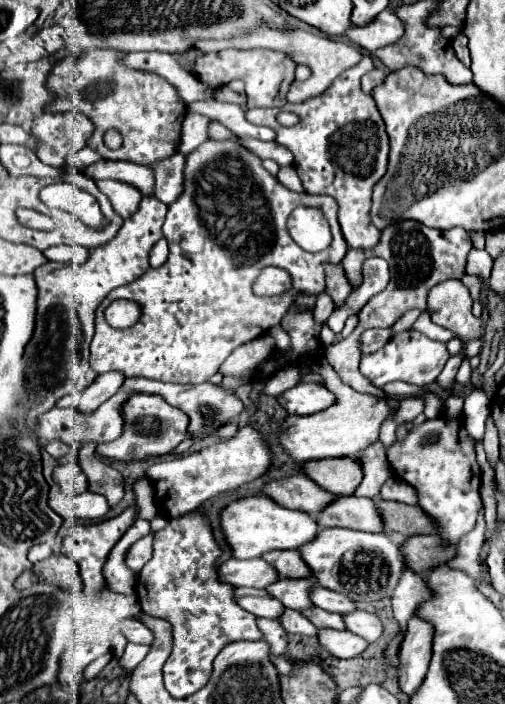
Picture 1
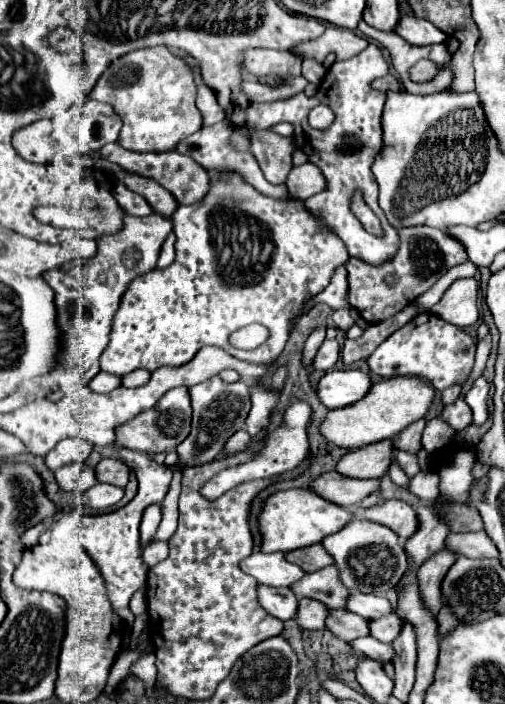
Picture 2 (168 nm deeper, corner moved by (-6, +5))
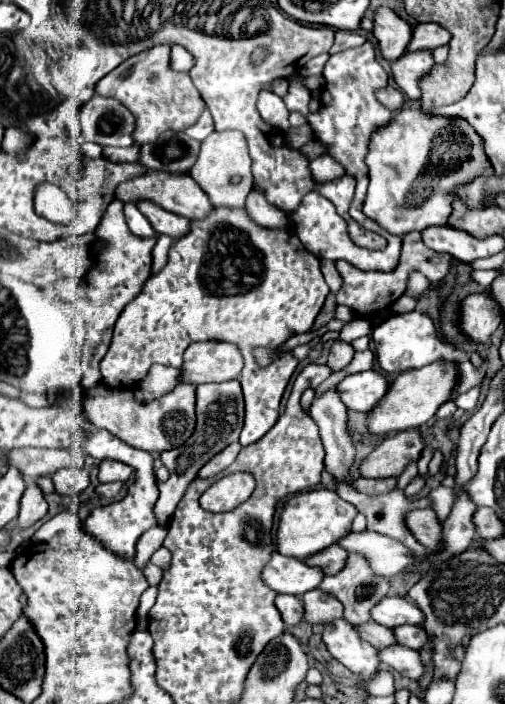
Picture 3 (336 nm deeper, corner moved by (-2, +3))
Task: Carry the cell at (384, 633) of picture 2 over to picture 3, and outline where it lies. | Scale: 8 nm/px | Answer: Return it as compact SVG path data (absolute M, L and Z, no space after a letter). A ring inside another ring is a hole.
M398 626L398 628L392 628L394 632L394 638L400 646L408 646L408 648L414 648L418 650L424 642L426 642L426 632L422 626Z

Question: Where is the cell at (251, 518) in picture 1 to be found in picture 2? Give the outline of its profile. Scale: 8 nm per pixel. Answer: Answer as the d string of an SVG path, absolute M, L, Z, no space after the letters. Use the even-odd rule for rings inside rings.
M284 490L272 494L264 510L260 514L260 530L262 530L262 552L292 552L298 548L306 548L310 544L322 542L324 536L338 532L342 526L346 526L354 514L348 508L334 506L334 502L322 500L312 490Z

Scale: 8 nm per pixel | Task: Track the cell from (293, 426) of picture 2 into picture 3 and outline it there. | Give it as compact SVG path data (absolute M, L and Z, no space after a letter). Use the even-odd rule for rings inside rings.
M248 472L228 474L216 480L200 498L204 510L210 512L228 512L242 504L254 490L254 476Z

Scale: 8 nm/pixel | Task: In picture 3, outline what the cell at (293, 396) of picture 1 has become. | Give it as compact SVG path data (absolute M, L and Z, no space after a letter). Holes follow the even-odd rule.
M368 370L346 376L338 384L336 392L348 410L370 412L370 408L374 408L374 404L378 404L378 400L386 394L386 388L388 380L382 374Z

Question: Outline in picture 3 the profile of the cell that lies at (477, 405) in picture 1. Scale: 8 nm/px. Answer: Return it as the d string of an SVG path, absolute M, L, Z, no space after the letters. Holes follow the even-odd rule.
M474 386L474 388L470 388L470 392L464 392L462 396L456 396L454 402L456 402L458 408L470 412L470 410L476 408L476 404L478 404L478 396L480 396L480 386Z

